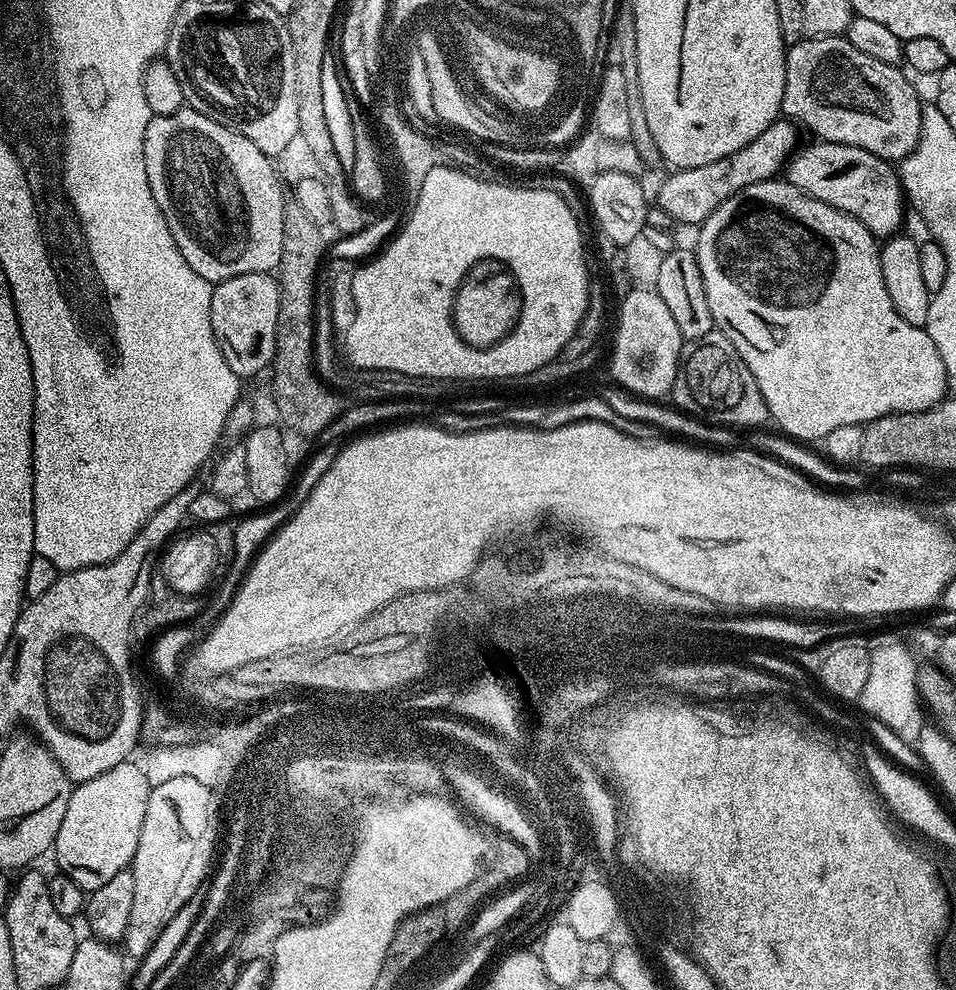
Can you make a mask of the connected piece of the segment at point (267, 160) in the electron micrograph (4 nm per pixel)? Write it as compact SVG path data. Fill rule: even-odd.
M183 107L174 114L165 116L153 116L152 121L146 126L146 138L144 139L144 157L146 158L146 178L150 182L150 190L170 226L170 234L182 250L182 258L190 262L190 266L202 278L213 282L219 282L226 278L234 278L238 274L254 274L255 272L272 272L279 269L280 259L282 258L282 218L284 217L284 206L286 197L284 197L284 188L280 185L280 180L276 177L276 168L273 157L267 156L250 138L242 138L232 128L218 125L216 121L211 120L206 114L195 112L193 108Z

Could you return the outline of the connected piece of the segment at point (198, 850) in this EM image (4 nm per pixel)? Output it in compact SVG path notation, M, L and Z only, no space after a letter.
M185 774L182 778L170 778L159 781L149 791L146 802L146 818L142 822L142 834L138 838L138 850L134 854L130 871L134 878L134 902L130 906L130 922L126 926L126 934L122 948L133 961L139 962L162 934L163 928L192 895L196 888L205 883L209 875L210 862L210 825L208 822L209 789L202 782Z

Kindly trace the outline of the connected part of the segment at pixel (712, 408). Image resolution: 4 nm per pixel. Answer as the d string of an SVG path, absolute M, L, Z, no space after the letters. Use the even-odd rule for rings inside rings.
M715 330L702 334L702 338L681 343L680 365L670 400L689 416L703 417L707 423L733 430L756 430L767 425L770 420L768 407L758 390L758 382L754 382L754 374L750 374L746 362L742 362L730 338Z

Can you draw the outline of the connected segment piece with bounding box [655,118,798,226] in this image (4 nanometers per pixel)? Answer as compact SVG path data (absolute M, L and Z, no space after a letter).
M781 118L773 122L750 146L742 146L742 150L734 150L726 158L718 158L718 162L706 162L706 166L694 166L693 168L681 168L665 175L661 182L661 190L655 198L655 203L662 211L670 216L677 225L693 224L699 226L704 223L710 214L726 198L738 194L746 186L754 186L754 182L771 180L777 175L776 172L787 165L793 152L797 151L796 144L797 125L787 118Z

